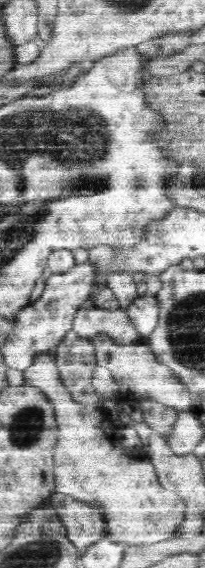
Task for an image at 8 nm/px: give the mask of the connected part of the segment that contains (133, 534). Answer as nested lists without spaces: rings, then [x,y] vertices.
[[[38,355],[23,376],[23,385],[40,390],[56,415],[58,437],[53,453],[55,491],[101,508],[107,523],[106,536],[114,541],[126,545],[148,545],[174,538],[178,525],[184,521],[184,500],[158,483],[151,460],[142,463],[140,455],[132,457],[134,453],[128,453],[130,449],[122,449],[116,437],[112,439],[112,435],[108,435],[110,430],[120,437],[124,433],[122,429],[115,428],[102,409],[98,411],[98,407],[90,407],[96,413],[86,415],[88,407],[74,401],[60,381],[55,355]]]

